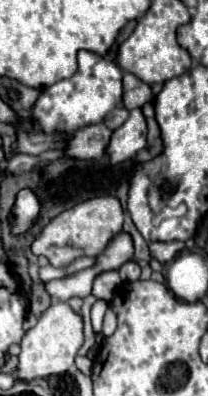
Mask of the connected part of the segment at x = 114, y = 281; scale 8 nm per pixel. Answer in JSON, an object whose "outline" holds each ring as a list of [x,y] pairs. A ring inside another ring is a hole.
{"outline":[[[117,269],[103,271],[93,281],[93,295],[97,299],[111,301],[113,295],[115,295],[115,291],[117,291],[117,285],[119,285],[119,271]]]}

